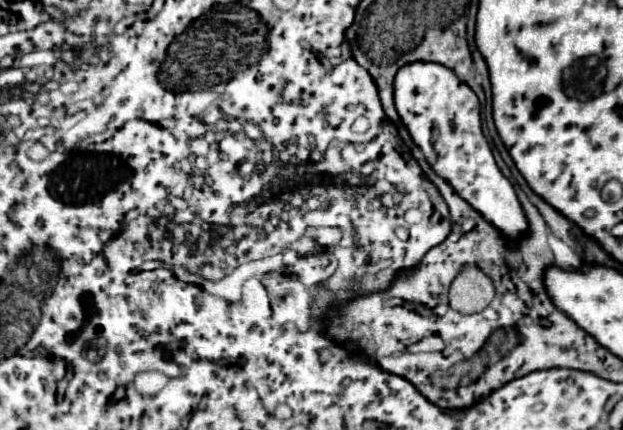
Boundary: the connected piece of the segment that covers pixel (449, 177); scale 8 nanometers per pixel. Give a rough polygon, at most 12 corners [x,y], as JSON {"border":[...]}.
{"border":[[449,68],[395,76],[395,108],[431,168],[503,240],[527,218]]}

